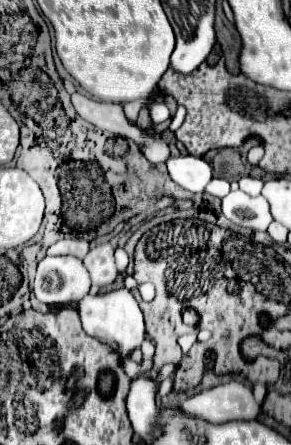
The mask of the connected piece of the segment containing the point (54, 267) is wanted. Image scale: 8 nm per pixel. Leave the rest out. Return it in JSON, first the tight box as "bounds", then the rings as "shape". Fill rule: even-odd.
{"bounds":[33,257,91,307],"shape":[[[45,257],[33,281],[35,297],[49,307],[65,307],[81,301],[91,287],[89,273],[77,257]]]}

